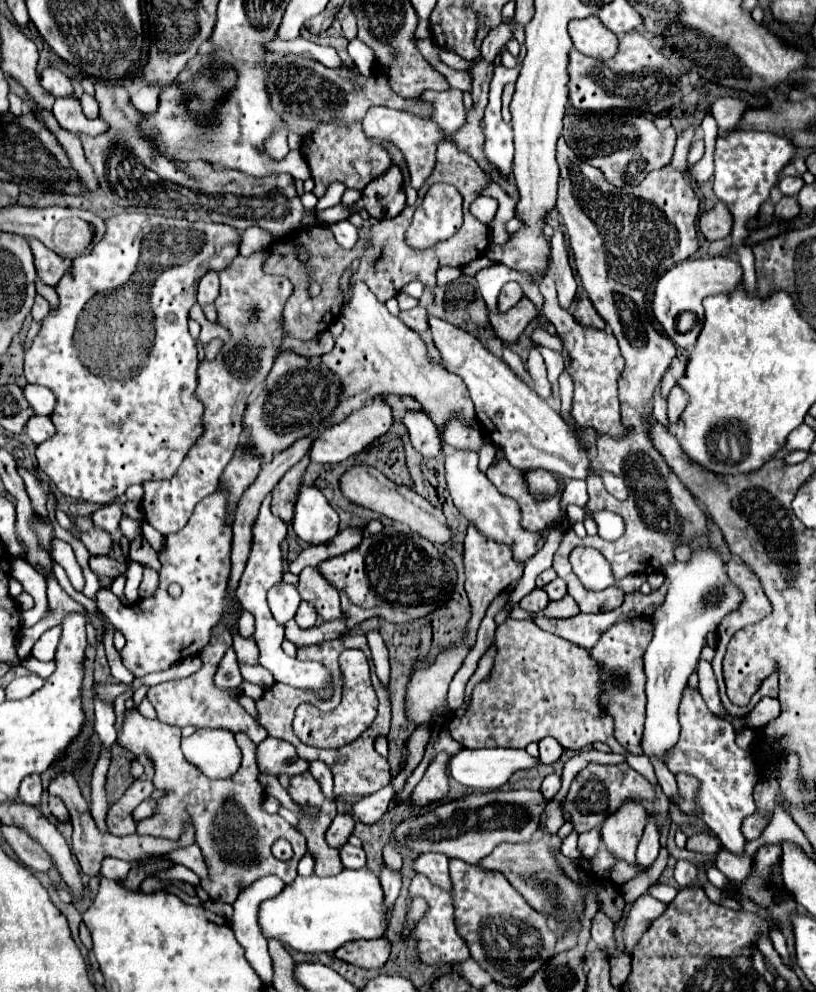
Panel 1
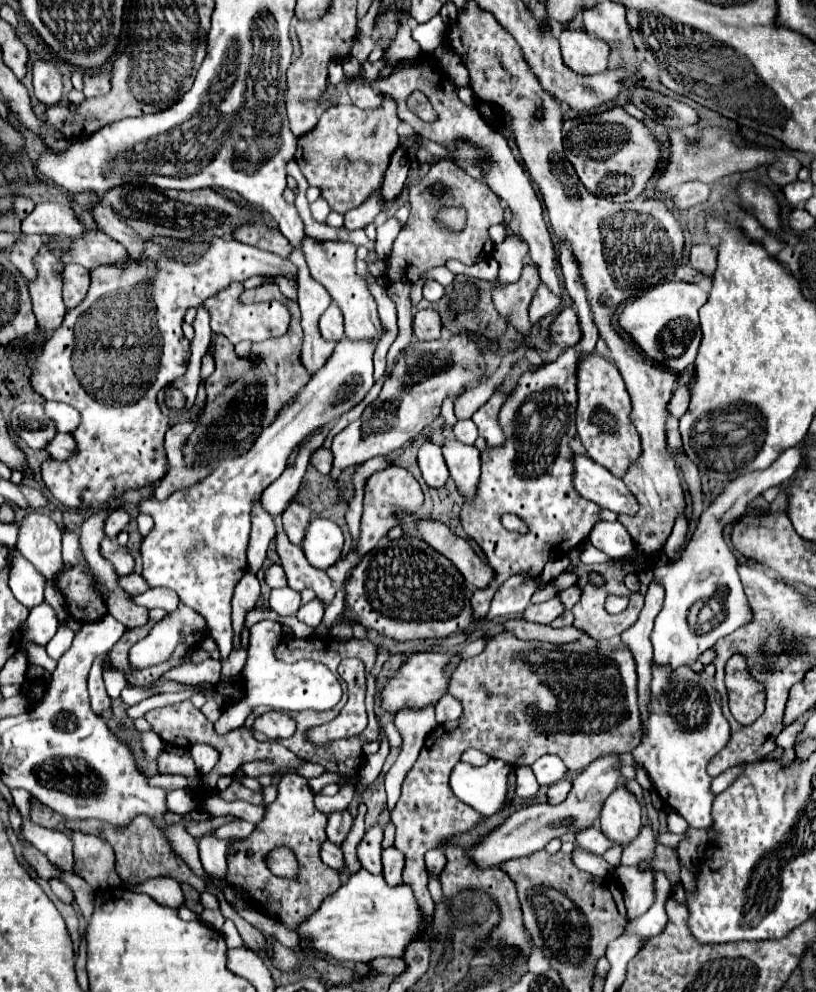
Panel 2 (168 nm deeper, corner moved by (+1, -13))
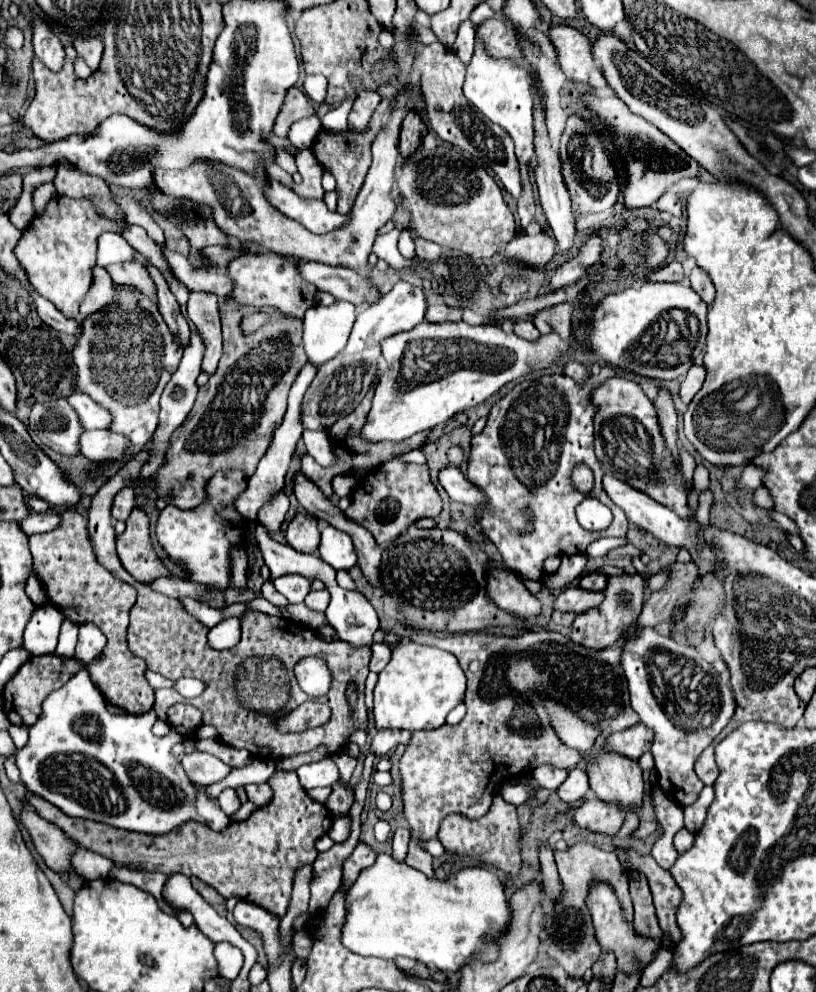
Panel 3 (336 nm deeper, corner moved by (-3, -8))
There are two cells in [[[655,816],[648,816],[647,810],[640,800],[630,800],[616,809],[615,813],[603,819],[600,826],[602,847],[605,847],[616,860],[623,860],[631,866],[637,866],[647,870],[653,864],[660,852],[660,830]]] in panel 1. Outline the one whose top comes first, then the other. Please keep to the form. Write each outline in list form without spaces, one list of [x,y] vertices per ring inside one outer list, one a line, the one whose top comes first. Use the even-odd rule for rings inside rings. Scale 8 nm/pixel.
[[[640,800],[626,802],[603,819],[599,828],[602,847],[616,860],[636,866],[636,852],[647,822],[647,810]]]
[[[648,816],[648,822],[636,852],[636,866],[642,870],[649,869],[660,852],[660,828],[661,826],[657,825],[655,816]]]

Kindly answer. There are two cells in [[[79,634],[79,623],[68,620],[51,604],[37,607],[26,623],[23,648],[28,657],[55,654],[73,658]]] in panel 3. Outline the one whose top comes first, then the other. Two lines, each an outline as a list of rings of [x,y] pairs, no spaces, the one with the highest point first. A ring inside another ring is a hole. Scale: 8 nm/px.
[[[43,604],[34,610],[23,635],[23,648],[28,657],[55,654],[64,619],[62,612],[51,604]]]
[[[65,618],[59,632],[55,655],[62,658],[73,658],[78,640],[78,634],[79,623]]]

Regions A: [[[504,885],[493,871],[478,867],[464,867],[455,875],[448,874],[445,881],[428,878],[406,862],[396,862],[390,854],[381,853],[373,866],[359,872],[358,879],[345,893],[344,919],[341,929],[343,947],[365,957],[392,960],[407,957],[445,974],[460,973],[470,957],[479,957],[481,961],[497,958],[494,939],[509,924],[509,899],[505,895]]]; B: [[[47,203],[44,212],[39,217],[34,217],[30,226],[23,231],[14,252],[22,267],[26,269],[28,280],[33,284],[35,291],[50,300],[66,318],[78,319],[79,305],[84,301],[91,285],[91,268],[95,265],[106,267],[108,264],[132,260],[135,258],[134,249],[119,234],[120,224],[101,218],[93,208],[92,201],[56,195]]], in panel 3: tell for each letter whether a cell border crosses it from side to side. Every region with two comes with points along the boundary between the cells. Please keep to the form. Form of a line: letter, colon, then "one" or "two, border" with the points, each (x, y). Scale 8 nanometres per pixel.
A: one
B: two, border (118, 233), (115, 231), (104, 231), (96, 239), (96, 264)

